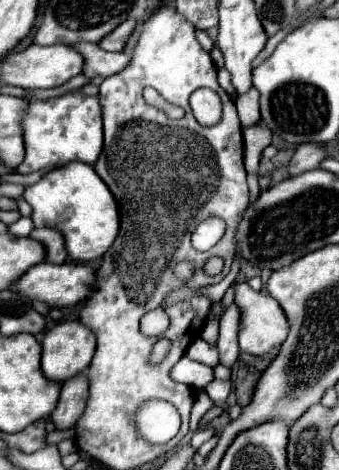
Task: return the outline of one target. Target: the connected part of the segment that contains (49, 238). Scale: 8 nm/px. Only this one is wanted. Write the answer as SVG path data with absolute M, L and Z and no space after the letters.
M35 227L31 231L31 237L41 241L45 247L47 247L47 261L49 263L65 263L67 259L67 251L65 251L65 241L63 241L63 235L57 231L57 229L51 229L51 227Z

